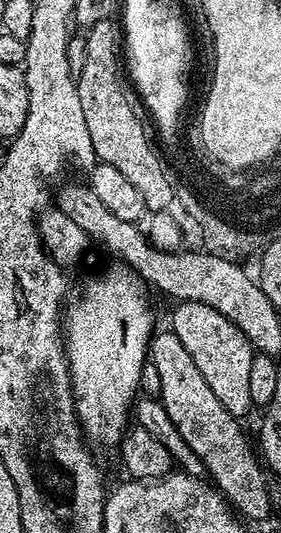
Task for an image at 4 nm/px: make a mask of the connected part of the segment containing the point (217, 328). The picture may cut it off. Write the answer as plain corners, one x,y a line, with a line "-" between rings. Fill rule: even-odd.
191,300
180,301
173,312
173,324
171,330
183,342
183,346
191,354
195,366
203,374
207,386
219,398
221,405
232,416
245,418
251,412
253,403
250,393
251,362
255,355
255,349
249,343
248,338
231,322
231,318
223,318
219,310
207,306
203,302

